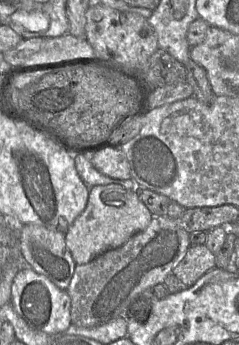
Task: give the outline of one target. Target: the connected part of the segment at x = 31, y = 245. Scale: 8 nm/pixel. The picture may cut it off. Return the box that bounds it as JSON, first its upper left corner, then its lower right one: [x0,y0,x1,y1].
[18,225,77,290]

